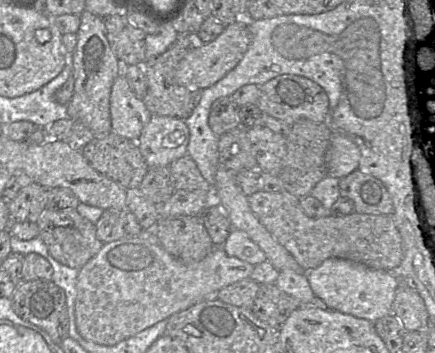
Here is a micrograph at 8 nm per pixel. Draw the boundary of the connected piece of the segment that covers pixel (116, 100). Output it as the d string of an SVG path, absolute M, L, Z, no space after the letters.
M122 73L115 79L110 95L113 133L137 141L152 116L142 99L133 92Z

